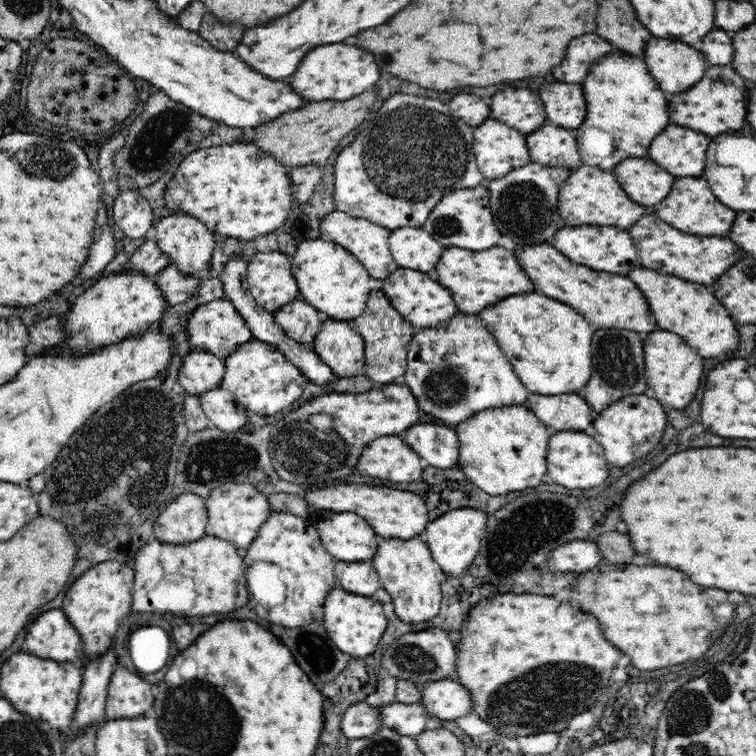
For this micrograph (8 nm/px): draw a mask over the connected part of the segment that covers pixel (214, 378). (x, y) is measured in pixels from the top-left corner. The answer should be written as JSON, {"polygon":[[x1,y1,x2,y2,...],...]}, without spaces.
{"polygon":[[198,351,184,356,177,382,184,392,199,396,220,387,224,373,225,359]]}

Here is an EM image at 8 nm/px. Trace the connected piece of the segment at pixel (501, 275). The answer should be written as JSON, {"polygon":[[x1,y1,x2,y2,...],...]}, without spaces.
{"polygon":[[446,247,437,260,435,278,446,288,452,290,452,298,458,306,458,311,478,314,484,310,484,306,498,302,500,298,506,298,508,294,524,294,532,292,532,286,528,286,528,278,520,274,520,266,516,266,516,258,512,258,512,250,506,248,490,248,482,252,474,252,464,247]]}

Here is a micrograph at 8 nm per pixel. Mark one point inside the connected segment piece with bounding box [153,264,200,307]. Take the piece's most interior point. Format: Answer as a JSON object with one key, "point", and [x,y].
{"point":[176,287]}

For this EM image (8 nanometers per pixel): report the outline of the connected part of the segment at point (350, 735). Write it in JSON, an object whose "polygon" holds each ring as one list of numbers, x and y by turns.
{"polygon":[[367,702,350,706,339,722,343,735,348,739,366,738,382,728,378,707]]}

